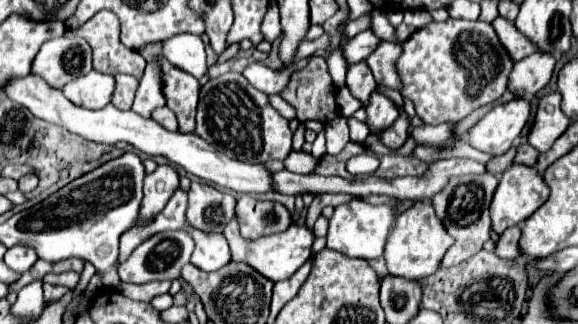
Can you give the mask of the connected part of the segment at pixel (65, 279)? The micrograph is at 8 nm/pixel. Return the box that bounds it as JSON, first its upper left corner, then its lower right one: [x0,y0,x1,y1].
[44,271,80,291]

